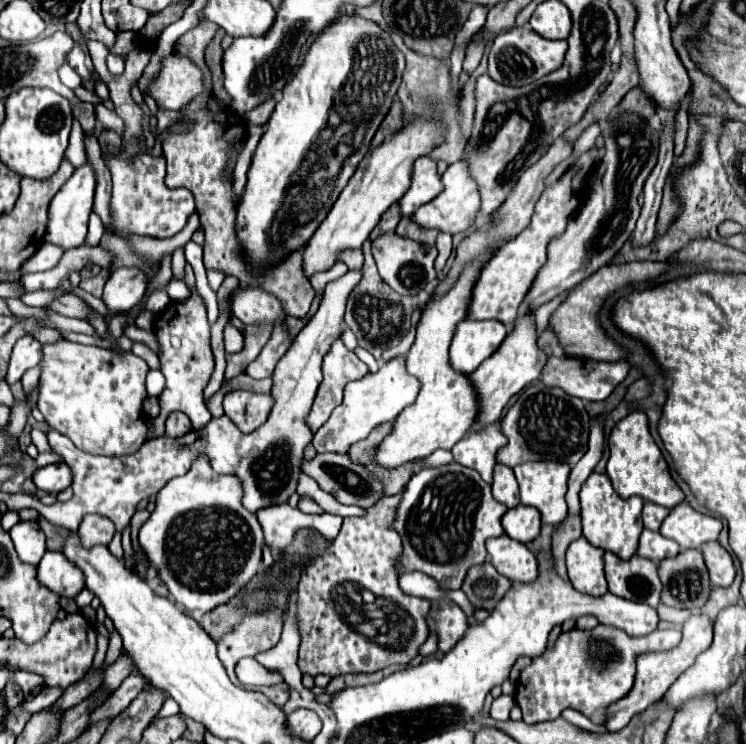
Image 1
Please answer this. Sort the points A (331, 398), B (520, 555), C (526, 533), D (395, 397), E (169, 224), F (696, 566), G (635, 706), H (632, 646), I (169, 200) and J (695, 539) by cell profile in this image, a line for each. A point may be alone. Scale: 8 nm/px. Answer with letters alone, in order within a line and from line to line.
A
B
C
D
E I
F
G
H
J

